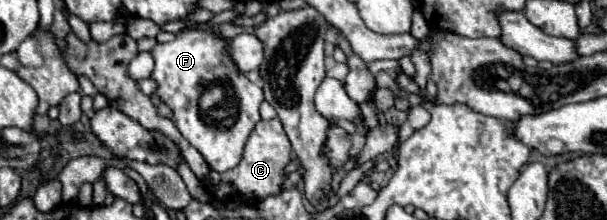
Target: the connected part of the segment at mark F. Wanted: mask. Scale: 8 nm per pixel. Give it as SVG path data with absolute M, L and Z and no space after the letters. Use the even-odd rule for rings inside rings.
M188 29L178 33L174 41L158 43L150 51L156 63L150 75L150 79L154 79L158 85L156 95L170 107L170 119L178 131L202 153L214 171L228 171L238 165L244 143L260 121L258 107L264 101L262 87L248 81L248 77L240 73L228 53L228 45L230 39L216 37L210 31ZM206 93L212 93L214 101L202 105L200 99Z

